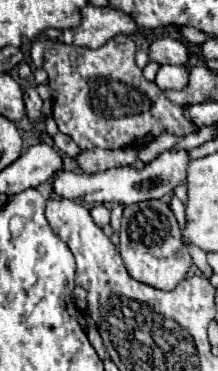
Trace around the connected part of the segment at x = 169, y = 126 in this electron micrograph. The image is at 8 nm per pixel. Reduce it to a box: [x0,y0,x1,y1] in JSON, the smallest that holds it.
[31,36,199,152]

